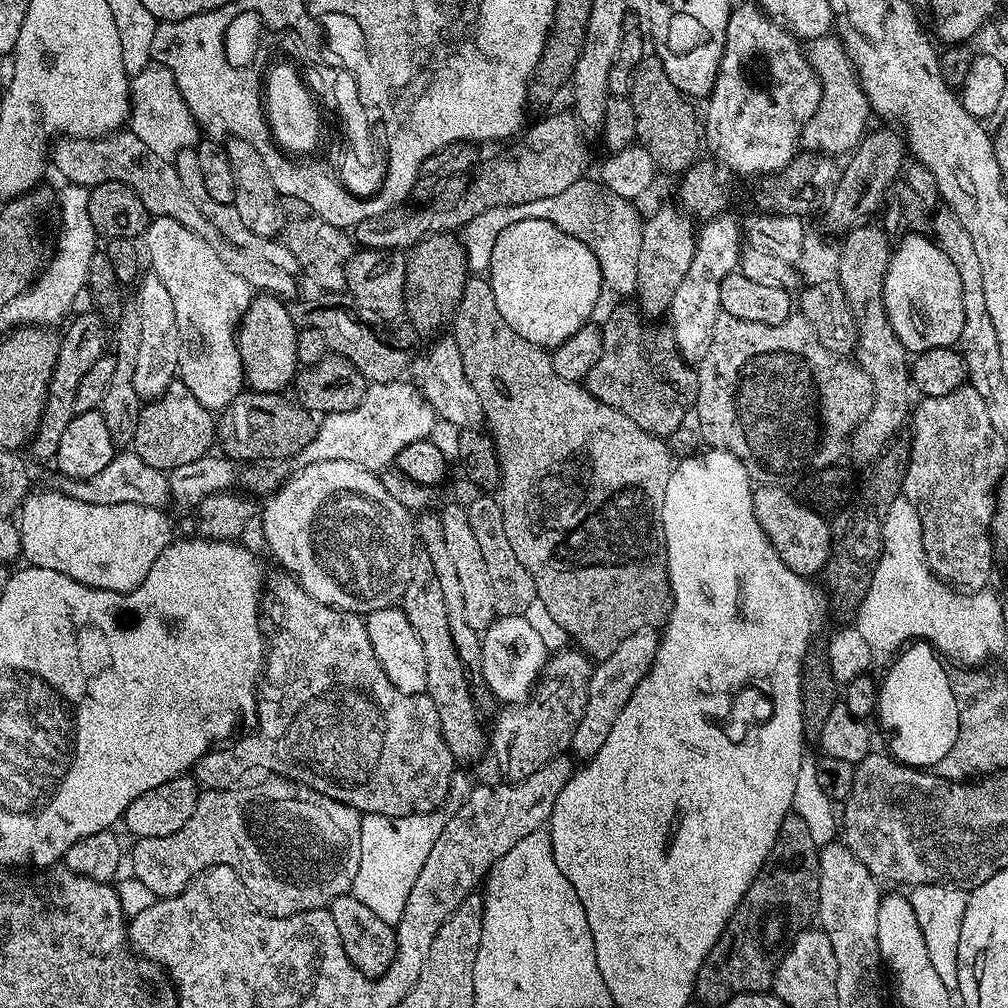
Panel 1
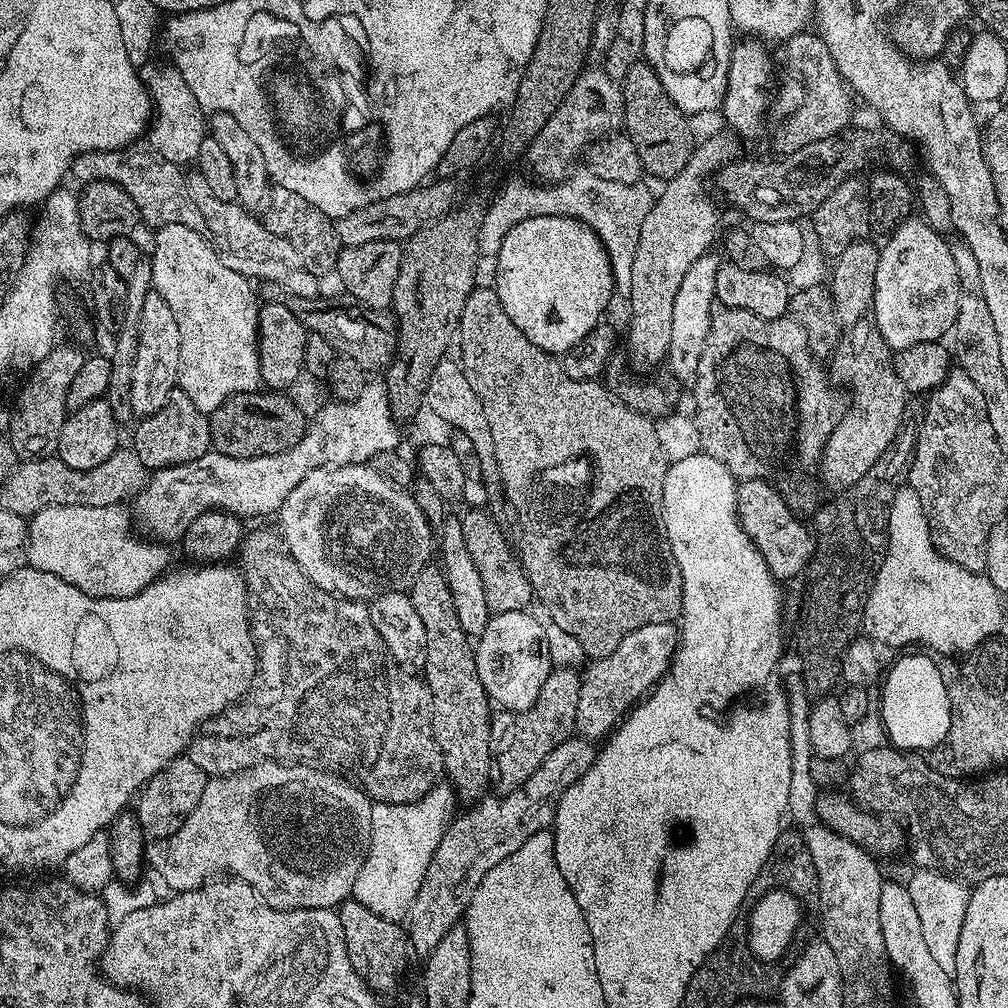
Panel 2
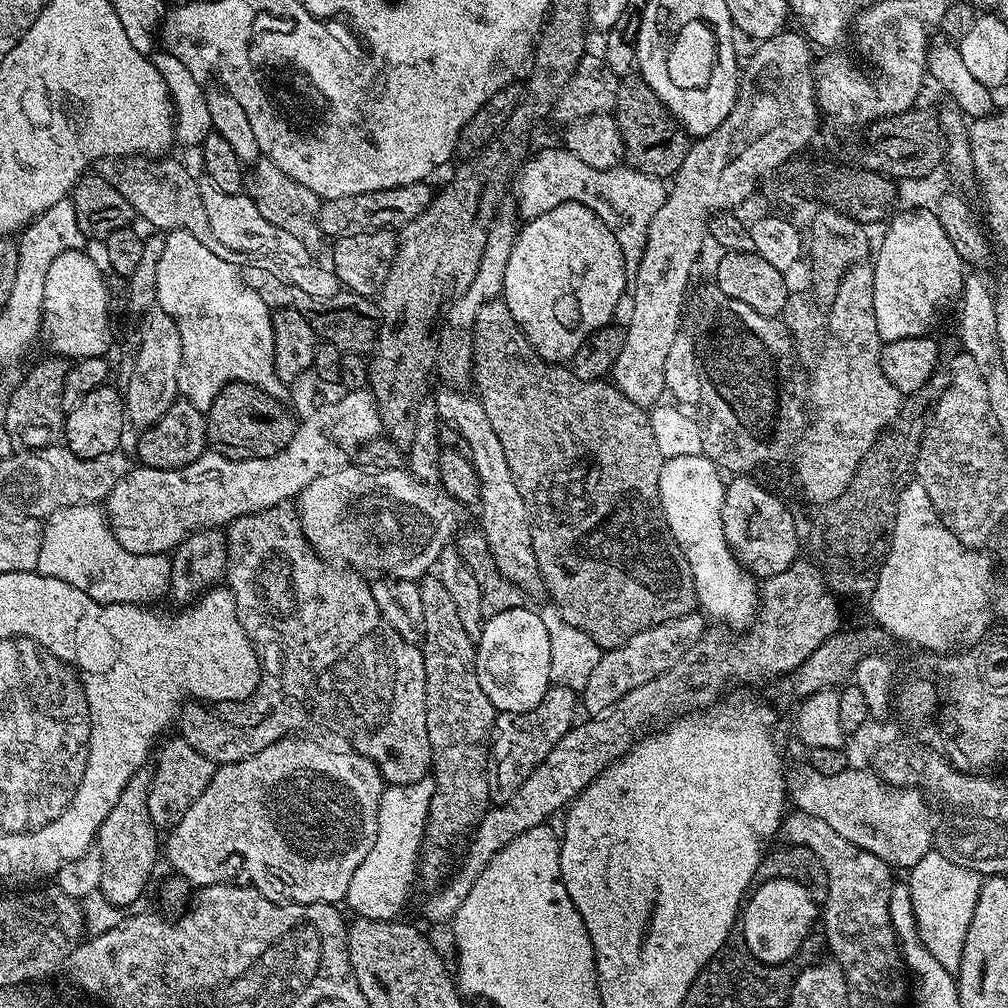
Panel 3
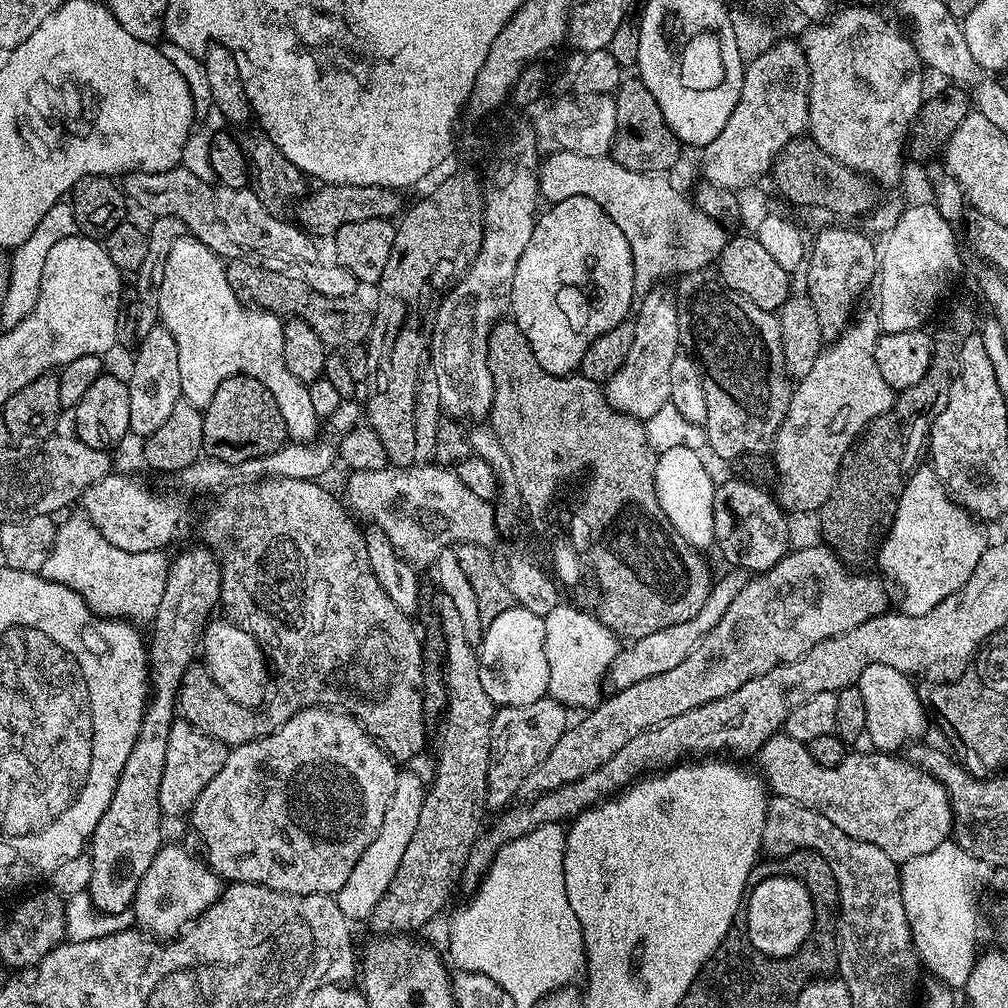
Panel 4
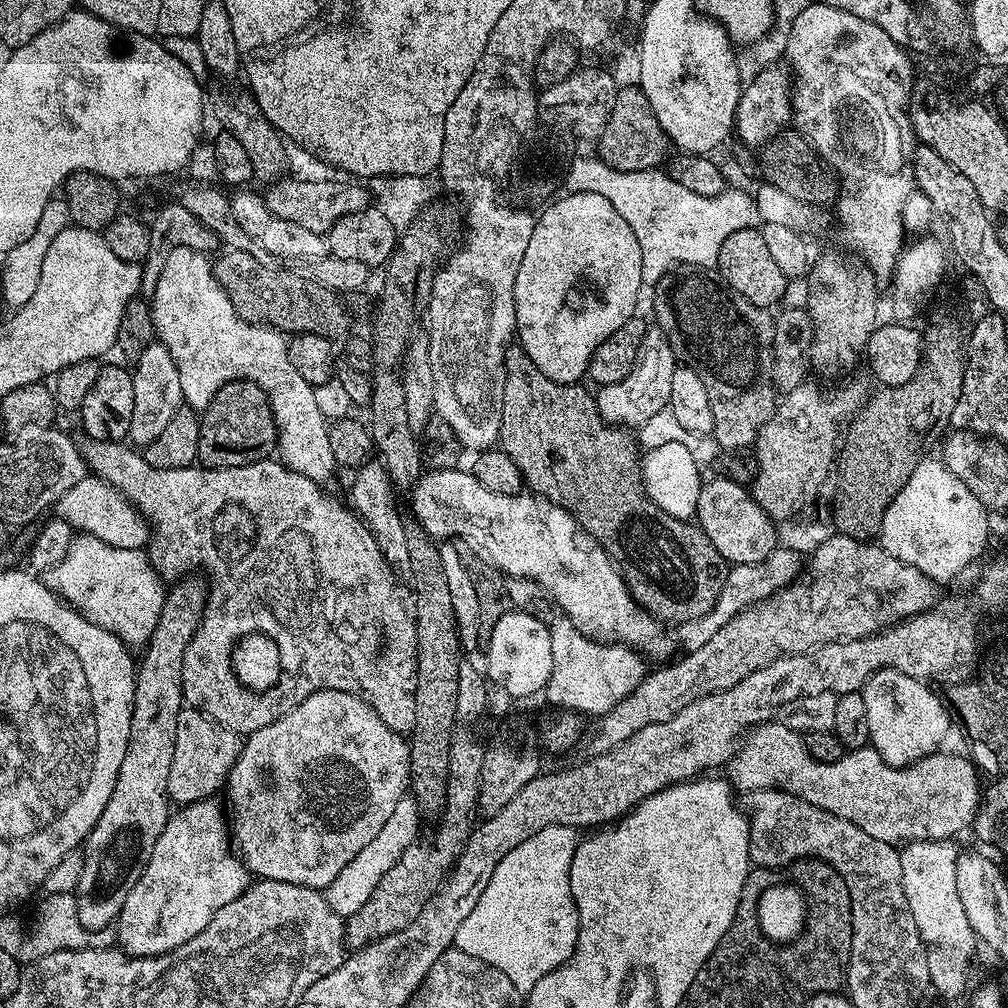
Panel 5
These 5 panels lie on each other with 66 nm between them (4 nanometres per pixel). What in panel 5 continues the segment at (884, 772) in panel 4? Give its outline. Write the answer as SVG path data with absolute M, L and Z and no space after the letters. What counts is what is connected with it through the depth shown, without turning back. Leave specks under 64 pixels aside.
M765 722L756 725L743 737L726 765L726 776L733 789L740 791L741 788L751 794L761 790L789 792L830 814L838 814L838 818L846 818L846 822L854 822L858 830L866 830L866 834L870 834L870 838L878 838L878 842L903 846L913 840L948 840L955 832L962 831L967 824L969 827L975 821L982 799L981 773L967 755L955 756L944 751L937 750L906 768L895 768L893 764L887 764L871 746L865 746L845 751L841 760L827 764L810 758L801 733L778 722Z

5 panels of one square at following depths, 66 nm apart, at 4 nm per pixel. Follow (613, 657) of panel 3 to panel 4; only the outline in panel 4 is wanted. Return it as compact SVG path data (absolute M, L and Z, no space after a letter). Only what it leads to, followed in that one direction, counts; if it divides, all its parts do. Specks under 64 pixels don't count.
M728 570L724 577L717 579L709 590L706 602L702 602L702 610L694 614L687 622L678 622L674 626L666 626L662 630L654 630L654 634L646 634L646 638L638 638L631 641L627 646L621 647L620 652L614 658L614 662L608 668L606 684L609 689L621 692L626 690L626 686L634 686L634 682L642 682L646 678L654 678L654 674L663 674L665 670L670 670L678 666L678 662L686 659L686 654L699 642L730 610L730 602L738 598L740 591L747 586L750 576L743 570Z

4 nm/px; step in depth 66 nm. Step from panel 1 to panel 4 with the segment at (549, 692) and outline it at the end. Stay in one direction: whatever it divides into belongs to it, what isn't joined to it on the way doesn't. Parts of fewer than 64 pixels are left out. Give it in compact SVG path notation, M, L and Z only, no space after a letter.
M551 698L530 702L530 706L525 708L496 708L488 763L488 802L493 809L503 809L520 796L520 788L526 778L534 774L542 758L554 750L554 742L558 742L558 738L562 738L564 731L570 727L568 716L569 709Z

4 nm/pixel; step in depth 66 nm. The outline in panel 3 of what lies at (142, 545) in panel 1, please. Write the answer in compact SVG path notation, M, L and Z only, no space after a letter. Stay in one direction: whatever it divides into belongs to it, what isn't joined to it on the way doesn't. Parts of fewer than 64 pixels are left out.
M97 505L66 506L43 521L36 571L82 590L99 604L155 605L155 600L169 595L171 569L167 555L134 554L122 547L114 538L107 515Z

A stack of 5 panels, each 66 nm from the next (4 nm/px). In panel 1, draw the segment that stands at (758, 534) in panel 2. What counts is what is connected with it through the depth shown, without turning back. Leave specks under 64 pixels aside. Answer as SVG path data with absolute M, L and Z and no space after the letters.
M764 482L764 484L755 489L752 493L752 501L754 502L754 512L758 518L758 522L762 526L762 530L770 542L774 546L774 550L778 550L778 554L782 558L782 562L786 562L786 566L790 566L790 570L794 570L794 574L816 578L823 573L825 566L832 559L832 525L821 513L816 509L808 507L803 499L791 496L784 488L779 488L779 483Z

